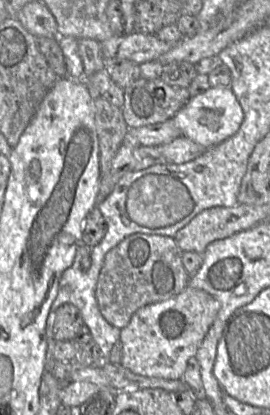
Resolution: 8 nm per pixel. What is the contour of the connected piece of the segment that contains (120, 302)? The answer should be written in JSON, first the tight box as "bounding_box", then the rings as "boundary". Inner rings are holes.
{"bounding_box":[96,233,191,329],"boundary":[[[144,233],[132,234],[108,251],[96,285],[96,299],[104,319],[122,329],[139,308],[181,293],[191,276],[183,265],[182,254],[175,238]]]}

